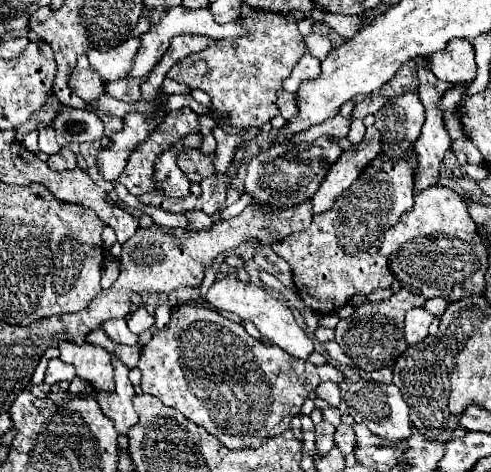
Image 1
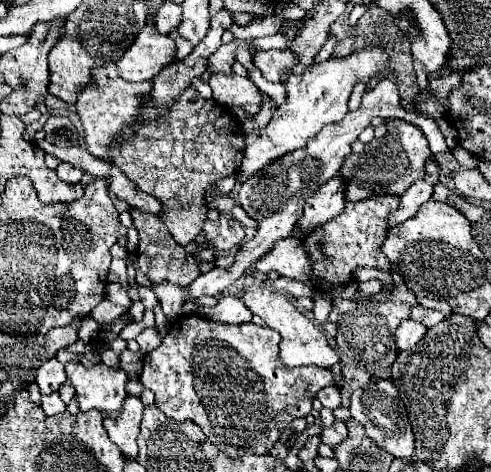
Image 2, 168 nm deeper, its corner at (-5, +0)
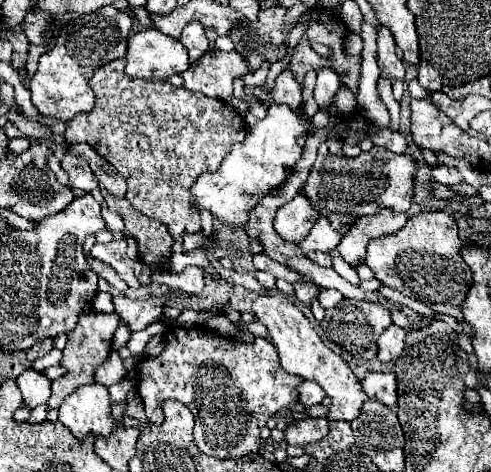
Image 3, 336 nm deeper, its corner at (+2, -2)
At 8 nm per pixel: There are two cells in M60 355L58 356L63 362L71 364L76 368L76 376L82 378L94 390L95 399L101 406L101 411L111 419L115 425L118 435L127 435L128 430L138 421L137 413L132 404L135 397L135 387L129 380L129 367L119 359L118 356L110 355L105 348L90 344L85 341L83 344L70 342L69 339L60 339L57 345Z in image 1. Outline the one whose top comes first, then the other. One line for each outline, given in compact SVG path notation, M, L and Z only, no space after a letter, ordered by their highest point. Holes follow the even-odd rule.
M60 339L57 348L60 353L58 357L75 366L76 376L88 382L94 393L115 391L111 355L105 348L87 341L78 344L69 339Z
M111 355L114 369L115 391L102 391L95 393L95 399L101 406L101 411L111 419L118 435L127 435L128 430L138 421L137 413L132 404L135 397L135 387L129 380L129 367Z

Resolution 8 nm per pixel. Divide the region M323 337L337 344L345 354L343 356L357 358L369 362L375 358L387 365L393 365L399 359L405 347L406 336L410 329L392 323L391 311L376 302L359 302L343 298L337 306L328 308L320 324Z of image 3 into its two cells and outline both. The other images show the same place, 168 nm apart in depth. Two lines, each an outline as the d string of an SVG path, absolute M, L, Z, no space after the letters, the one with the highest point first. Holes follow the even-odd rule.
M343 298L338 301L337 306L326 310L320 327L323 329L323 337L337 344L345 352L343 356L369 362L376 358L377 340L390 324L392 324L391 311L385 306L376 302L359 302Z
M395 323L390 324L377 340L376 358L387 365L393 365L403 353L406 336L410 334L410 331Z

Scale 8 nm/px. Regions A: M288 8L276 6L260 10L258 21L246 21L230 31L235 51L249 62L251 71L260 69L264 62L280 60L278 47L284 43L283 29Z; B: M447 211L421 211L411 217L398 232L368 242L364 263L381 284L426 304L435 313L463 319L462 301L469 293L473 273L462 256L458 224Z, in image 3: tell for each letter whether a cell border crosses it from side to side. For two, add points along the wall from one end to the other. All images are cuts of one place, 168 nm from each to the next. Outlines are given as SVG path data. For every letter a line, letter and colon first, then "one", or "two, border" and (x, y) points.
A: one
B: one

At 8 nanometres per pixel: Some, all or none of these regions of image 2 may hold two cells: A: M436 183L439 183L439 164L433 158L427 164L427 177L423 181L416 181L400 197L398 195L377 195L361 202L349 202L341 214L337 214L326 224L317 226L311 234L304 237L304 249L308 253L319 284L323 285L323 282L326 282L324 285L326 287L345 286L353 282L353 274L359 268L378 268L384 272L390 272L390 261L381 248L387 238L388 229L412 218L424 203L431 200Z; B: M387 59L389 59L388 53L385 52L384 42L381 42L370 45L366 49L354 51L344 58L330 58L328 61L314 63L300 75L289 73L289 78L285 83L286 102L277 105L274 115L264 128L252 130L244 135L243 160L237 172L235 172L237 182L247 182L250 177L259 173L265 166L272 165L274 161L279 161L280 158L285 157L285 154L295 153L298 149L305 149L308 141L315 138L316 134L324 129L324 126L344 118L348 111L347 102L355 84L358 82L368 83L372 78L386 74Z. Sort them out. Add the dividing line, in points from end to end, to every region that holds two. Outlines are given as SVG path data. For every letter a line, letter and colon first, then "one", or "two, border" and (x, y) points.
A: two, border (400, 197), (396, 204), (396, 209), (386, 217), (388, 228)
B: one

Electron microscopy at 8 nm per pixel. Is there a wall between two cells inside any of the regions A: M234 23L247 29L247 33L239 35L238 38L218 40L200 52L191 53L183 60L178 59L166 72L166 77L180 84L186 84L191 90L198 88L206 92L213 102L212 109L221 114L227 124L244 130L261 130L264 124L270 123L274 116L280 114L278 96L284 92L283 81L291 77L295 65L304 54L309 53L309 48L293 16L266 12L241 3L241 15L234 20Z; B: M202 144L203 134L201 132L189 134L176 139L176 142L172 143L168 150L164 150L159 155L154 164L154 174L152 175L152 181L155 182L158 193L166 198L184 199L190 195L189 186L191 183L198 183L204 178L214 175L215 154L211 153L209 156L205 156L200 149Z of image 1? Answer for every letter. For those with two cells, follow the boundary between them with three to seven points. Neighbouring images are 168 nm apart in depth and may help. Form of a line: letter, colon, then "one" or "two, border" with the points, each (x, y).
A: one
B: two, border (199, 149), (190, 149), (177, 159), (178, 166), (191, 182)

